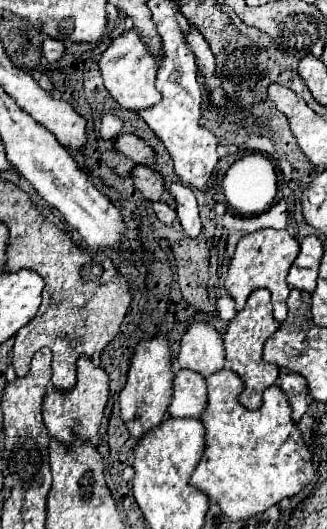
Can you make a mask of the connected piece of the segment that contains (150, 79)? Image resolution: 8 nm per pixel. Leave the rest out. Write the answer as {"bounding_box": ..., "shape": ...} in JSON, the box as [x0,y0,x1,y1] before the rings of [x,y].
{"bounding_box":[99,28,161,110],"shape":[[[131,28],[121,32],[111,46],[101,54],[99,58],[99,70],[105,82],[107,92],[127,110],[145,110],[153,104],[157,104],[157,100],[161,100],[161,94],[157,94],[155,90],[155,68],[153,68],[153,54],[149,52],[149,48],[145,46],[141,34]]]}

